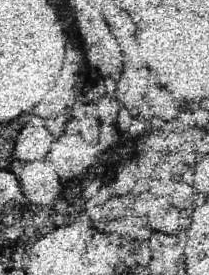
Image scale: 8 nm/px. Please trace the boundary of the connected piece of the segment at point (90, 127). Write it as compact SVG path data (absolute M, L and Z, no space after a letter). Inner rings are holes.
M81 119L79 123L79 135L87 141L87 143L95 143L99 137L99 121L93 119Z

